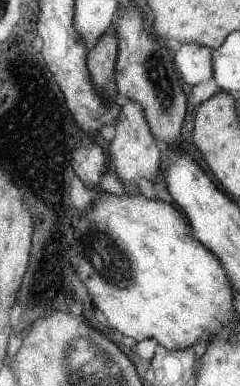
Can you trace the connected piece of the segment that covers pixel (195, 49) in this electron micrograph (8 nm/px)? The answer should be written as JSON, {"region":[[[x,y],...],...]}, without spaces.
{"region":[[[185,43],[176,47],[174,63],[177,65],[178,73],[182,75],[182,81],[186,81],[188,87],[194,87],[198,83],[212,79],[213,50],[197,43]]]}

